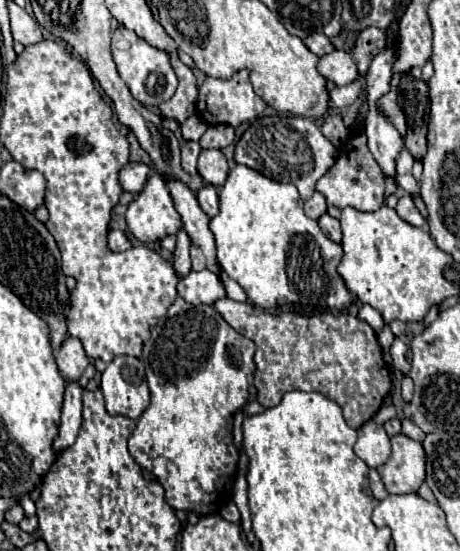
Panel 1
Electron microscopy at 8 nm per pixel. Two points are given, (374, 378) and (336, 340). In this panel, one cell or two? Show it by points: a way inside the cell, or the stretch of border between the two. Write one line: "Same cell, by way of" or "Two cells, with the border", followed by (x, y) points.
Same cell, by way of (374, 372)

